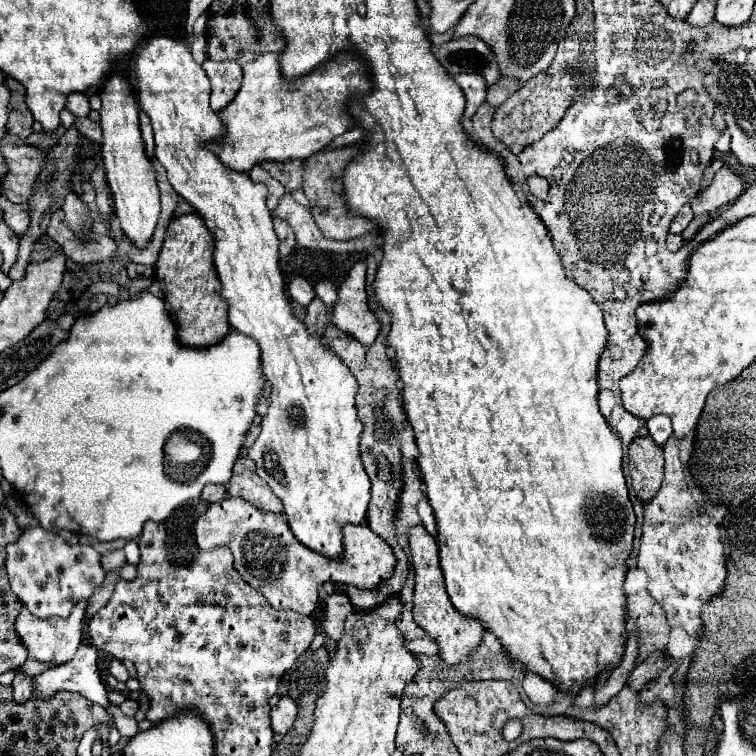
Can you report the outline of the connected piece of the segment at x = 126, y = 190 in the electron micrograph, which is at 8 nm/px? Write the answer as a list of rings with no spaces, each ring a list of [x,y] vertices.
[[[114,74],[110,76],[100,92],[102,98],[102,110],[100,110],[100,126],[104,132],[102,140],[102,160],[106,170],[106,182],[110,186],[110,192],[114,196],[114,210],[120,218],[122,232],[136,244],[144,246],[148,244],[148,238],[152,236],[158,214],[160,214],[160,192],[156,186],[156,172],[146,156],[144,142],[140,136],[138,126],[138,104],[132,96],[132,90],[126,82],[126,78]]]

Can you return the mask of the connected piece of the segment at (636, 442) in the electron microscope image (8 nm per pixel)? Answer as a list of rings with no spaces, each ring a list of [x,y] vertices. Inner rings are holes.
[[[650,436],[632,440],[628,448],[628,470],[634,492],[642,502],[648,502],[656,496],[656,490],[662,484],[662,466],[662,448],[656,446]]]

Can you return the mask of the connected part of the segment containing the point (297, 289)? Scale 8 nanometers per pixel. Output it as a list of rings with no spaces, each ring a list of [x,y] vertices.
[[[296,276],[290,280],[290,286],[288,286],[288,292],[290,292],[290,298],[294,302],[298,302],[300,306],[308,306],[314,298],[314,288],[302,278],[302,276]]]

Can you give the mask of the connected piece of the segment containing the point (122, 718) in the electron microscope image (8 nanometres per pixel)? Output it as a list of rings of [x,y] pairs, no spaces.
[[[109,704],[107,711],[113,716],[115,726],[121,738],[130,739],[138,732],[138,722],[135,718],[125,716],[117,706]]]

